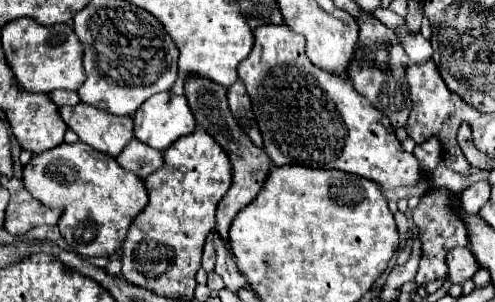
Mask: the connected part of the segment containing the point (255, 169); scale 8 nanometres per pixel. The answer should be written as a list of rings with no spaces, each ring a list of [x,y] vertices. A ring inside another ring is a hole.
[[[190,76],[190,78],[186,78],[186,84],[184,84],[184,96],[188,100],[188,106],[192,108],[192,114],[198,122],[198,126],[202,126],[206,132],[212,132],[210,136],[224,148],[224,152],[228,154],[228,158],[232,162],[232,186],[226,192],[226,196],[220,200],[218,212],[216,212],[216,232],[224,240],[228,240],[228,228],[230,228],[234,216],[256,198],[256,194],[260,192],[260,188],[270,172],[270,166],[272,166],[272,160],[268,158],[268,154],[264,150],[260,150],[258,146],[254,146],[246,134],[242,134],[240,126],[236,124],[234,116],[230,114],[226,94],[228,94],[228,90],[222,84],[216,84],[202,76]]]

